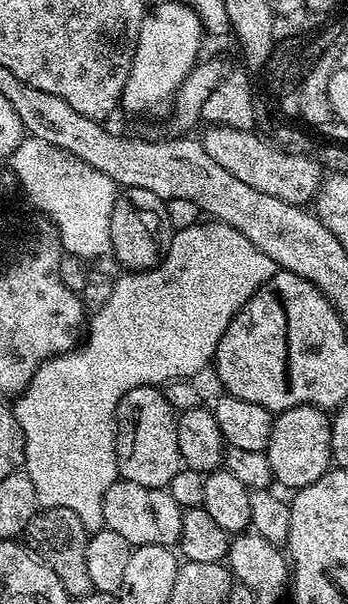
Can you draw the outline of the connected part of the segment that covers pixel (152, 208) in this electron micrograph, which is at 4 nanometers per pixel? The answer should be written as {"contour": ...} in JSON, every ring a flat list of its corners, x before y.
{"contour":[[122,188,115,195,110,219,110,252,123,264,123,269,146,272,157,266,166,255,171,235,166,201,152,194,152,190]]}

